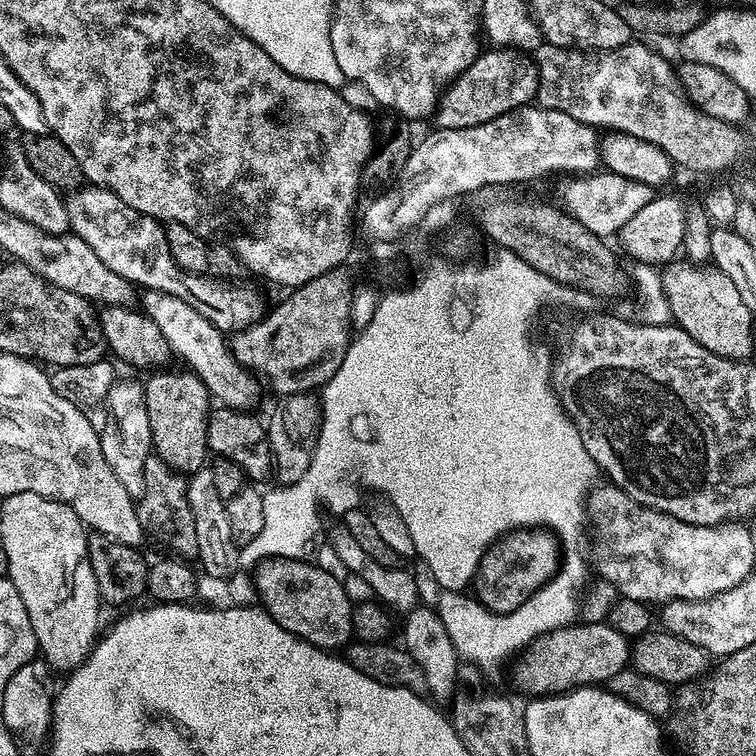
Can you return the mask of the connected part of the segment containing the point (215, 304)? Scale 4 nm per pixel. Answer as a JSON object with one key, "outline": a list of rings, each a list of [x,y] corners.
{"outline":[[[81,186],[69,196],[72,196],[66,200],[69,229],[82,238],[114,274],[122,274],[132,285],[149,292],[165,292],[182,298],[182,302],[194,306],[202,318],[225,334],[235,334],[261,319],[260,296],[254,289],[235,288],[232,284],[211,280],[211,275],[181,270],[170,254],[165,225],[161,221],[126,206],[126,202],[108,188]]]}

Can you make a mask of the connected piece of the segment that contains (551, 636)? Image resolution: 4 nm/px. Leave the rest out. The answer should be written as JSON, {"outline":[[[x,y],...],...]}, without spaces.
{"outline":[[[577,622],[567,628],[559,628],[539,636],[532,641],[523,652],[519,653],[515,661],[516,669],[512,672],[512,680],[520,692],[525,692],[525,697],[551,696],[558,692],[571,692],[574,688],[586,688],[589,686],[603,685],[614,674],[618,674],[624,668],[629,667],[632,659],[632,644],[629,637],[623,636],[611,623],[585,624]]]}

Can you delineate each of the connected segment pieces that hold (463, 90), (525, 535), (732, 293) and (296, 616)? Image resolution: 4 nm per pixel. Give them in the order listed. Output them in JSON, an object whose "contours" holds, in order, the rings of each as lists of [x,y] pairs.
{"contours":[[[[493,47],[488,51],[492,52],[481,51],[475,62],[441,92],[434,113],[437,129],[466,130],[470,126],[482,126],[482,122],[502,118],[502,114],[533,103],[538,75],[533,61],[510,48]]],[[[513,530],[500,537],[498,546],[493,547],[480,560],[474,577],[474,589],[480,599],[479,607],[490,612],[513,612],[526,603],[560,567],[562,549],[555,536],[547,530]]],[[[673,262],[660,272],[660,281],[664,287],[664,301],[668,303],[668,311],[677,328],[681,328],[698,346],[706,346],[710,354],[718,354],[727,360],[747,361],[752,352],[752,320],[754,314],[742,302],[742,294],[726,274],[722,274],[714,266],[699,266],[691,262]]],[[[307,559],[261,560],[255,565],[254,572],[254,581],[264,592],[268,608],[272,609],[281,624],[291,628],[292,633],[302,638],[304,643],[325,650],[340,650],[353,639],[354,600],[348,597],[347,587],[343,583],[320,569],[315,562]]]]}

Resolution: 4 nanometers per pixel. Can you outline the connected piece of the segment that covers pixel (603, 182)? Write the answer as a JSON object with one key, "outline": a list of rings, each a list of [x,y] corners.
{"outline":[[[600,170],[595,174],[584,174],[579,178],[569,180],[572,181],[564,188],[564,201],[562,201],[564,211],[586,230],[590,230],[590,234],[601,238],[615,237],[620,228],[626,226],[626,222],[630,222],[630,218],[634,218],[634,214],[638,214],[638,210],[642,210],[642,206],[646,206],[646,202],[650,202],[654,195],[654,190],[645,184],[630,182],[630,178],[622,178],[618,174],[607,170]]]}

